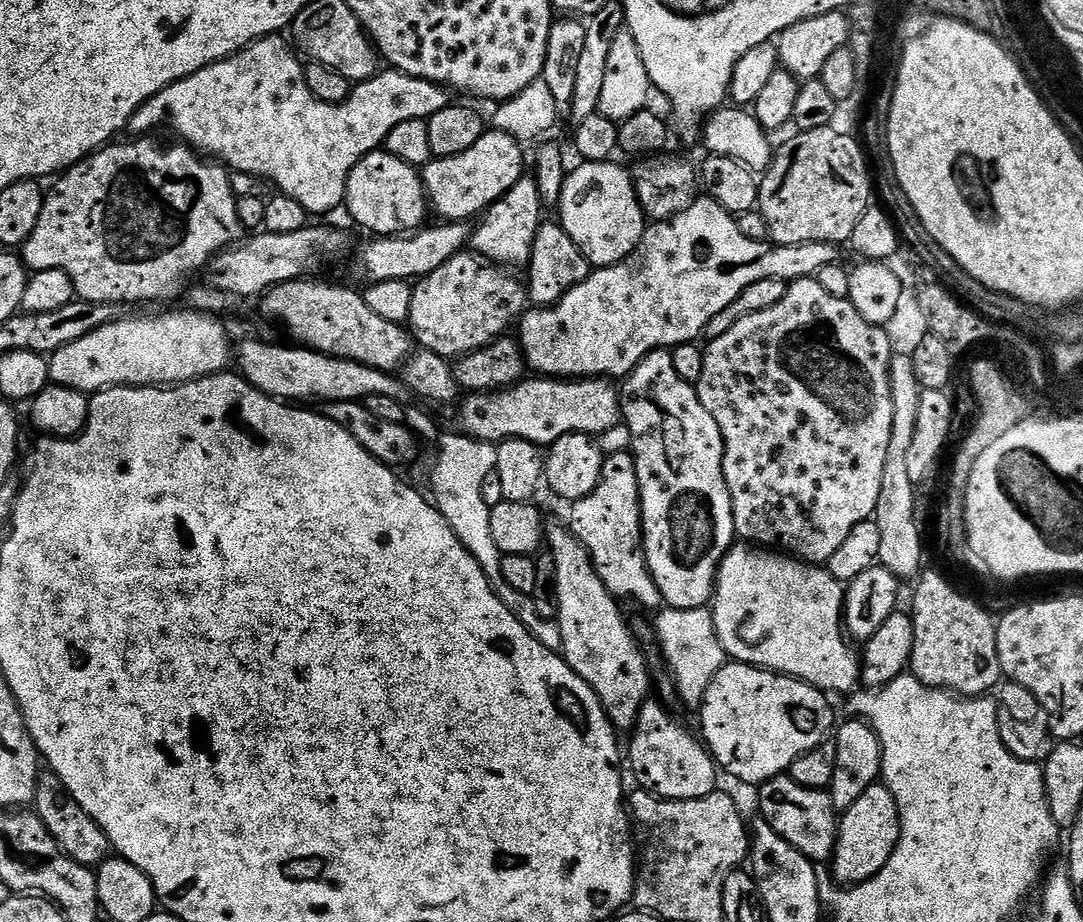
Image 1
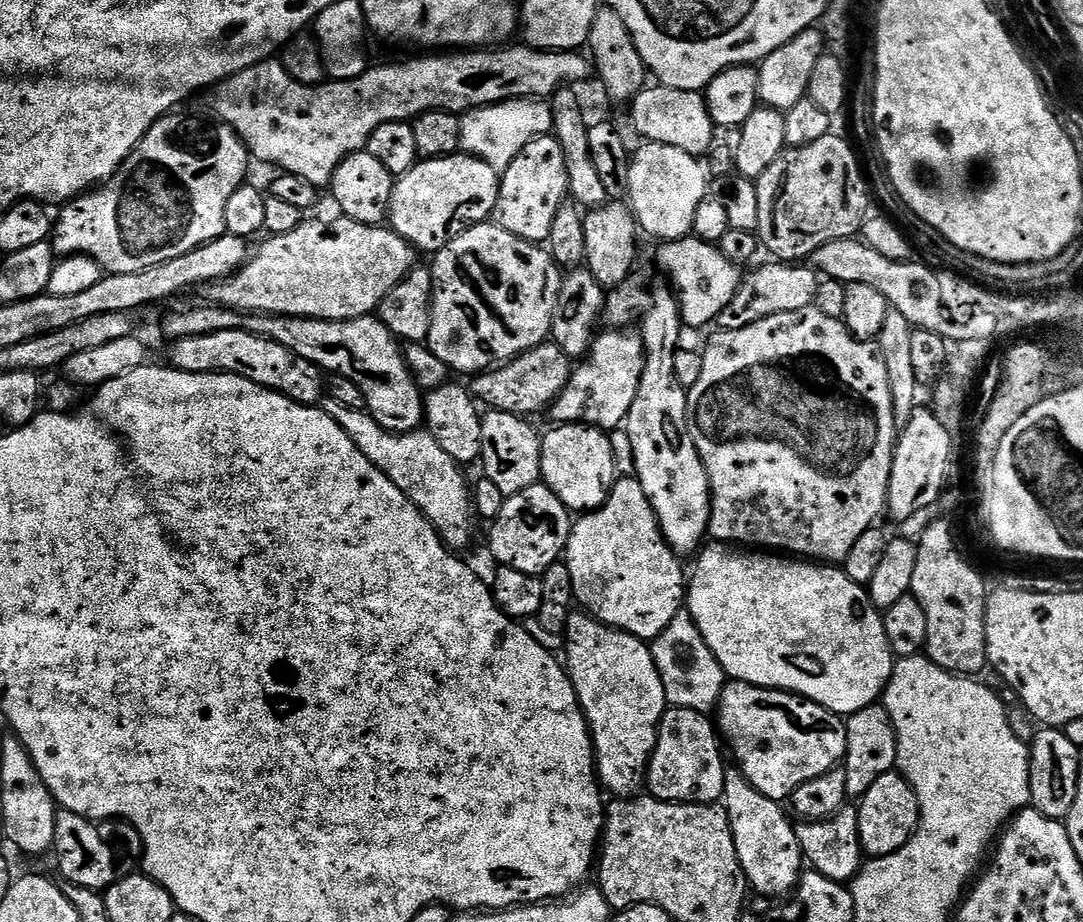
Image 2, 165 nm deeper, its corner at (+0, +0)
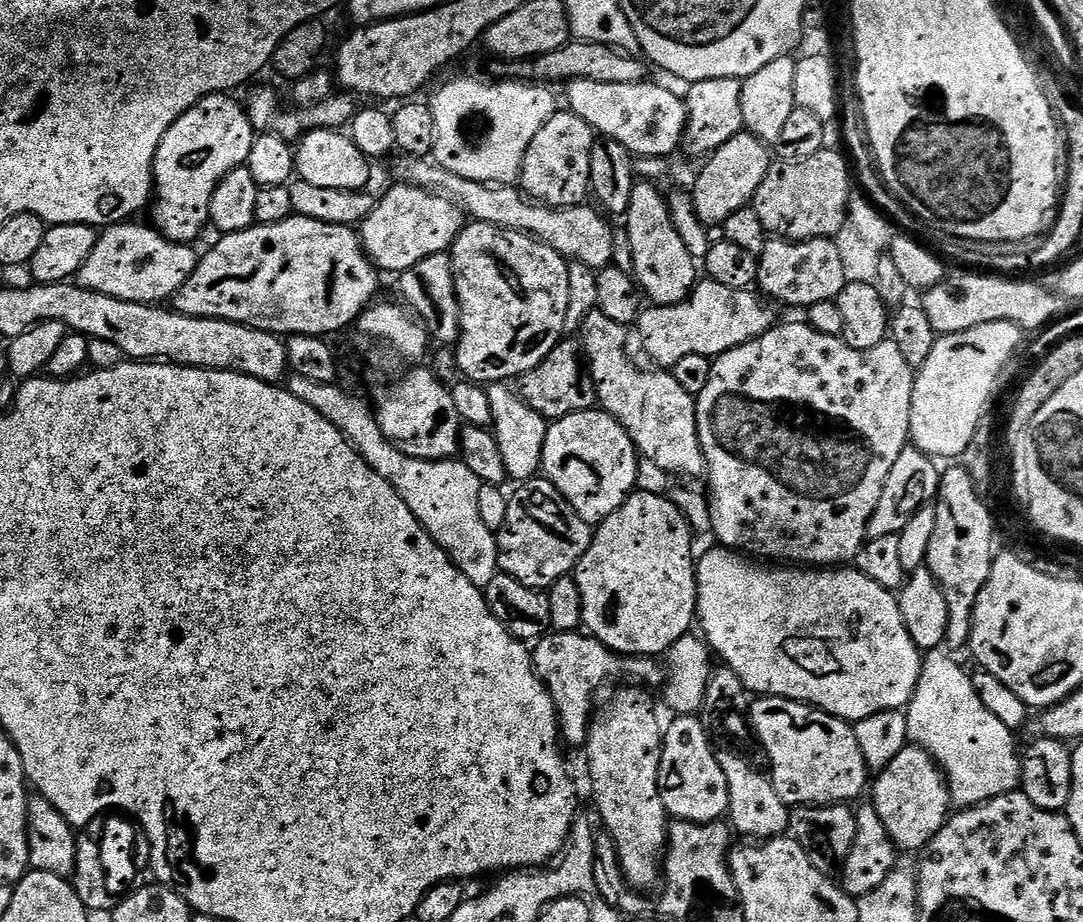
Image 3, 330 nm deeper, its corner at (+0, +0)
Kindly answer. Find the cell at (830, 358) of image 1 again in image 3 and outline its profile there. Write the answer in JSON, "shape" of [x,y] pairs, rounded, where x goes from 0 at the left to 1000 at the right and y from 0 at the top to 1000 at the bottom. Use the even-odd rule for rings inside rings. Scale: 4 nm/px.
{"shape":[[[739,349],[739,351],[717,350],[707,362],[704,362],[700,367],[696,367],[693,371],[689,371],[685,375],[674,380],[670,384],[660,387],[657,390],[656,415],[653,416],[652,423],[648,423],[648,427],[643,431],[645,475],[646,476],[648,492],[650,493],[652,522],[654,521],[652,534],[656,539],[654,548],[656,549],[656,557],[657,559],[657,580],[658,582],[662,581],[665,585],[664,589],[673,597],[690,601],[694,605],[705,605],[709,610],[727,610],[731,614],[779,614],[784,610],[789,608],[794,595],[798,593],[801,586],[801,567],[811,549],[811,540],[814,540],[814,527],[818,527],[818,518],[822,518],[822,510],[825,507],[825,501],[829,501],[829,492],[833,492],[833,488],[839,485],[840,482],[840,440],[842,439],[843,411],[843,399],[838,396],[837,388],[833,388],[833,383],[829,380],[829,375],[822,367],[817,367],[811,375],[807,375],[803,380],[797,382],[796,380],[789,380],[789,375],[785,375],[777,366],[767,364],[766,362],[755,362],[755,358],[752,358],[744,349]]]}

